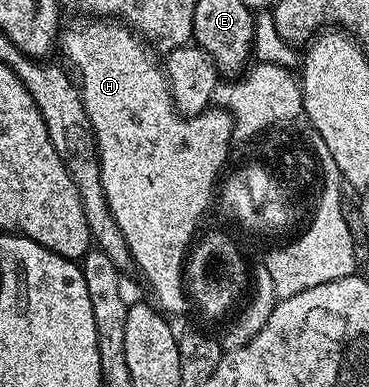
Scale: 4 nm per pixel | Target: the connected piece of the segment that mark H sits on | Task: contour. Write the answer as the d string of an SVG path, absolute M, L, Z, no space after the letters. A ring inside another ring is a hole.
M118 19L82 20L86 21L65 22L60 53L62 49L65 64L76 74L84 111L94 132L106 202L120 235L124 235L124 243L128 243L133 268L142 272L147 287L154 292L153 304L166 315L185 314L188 294L184 288L184 262L188 246L195 240L194 228L209 207L210 196L215 196L218 172L230 153L230 141L235 140L234 121L226 110L217 107L208 107L191 117L179 113L159 54L139 34Z

